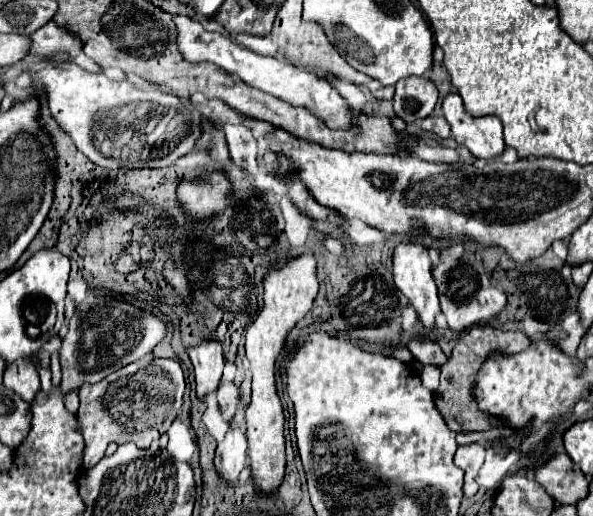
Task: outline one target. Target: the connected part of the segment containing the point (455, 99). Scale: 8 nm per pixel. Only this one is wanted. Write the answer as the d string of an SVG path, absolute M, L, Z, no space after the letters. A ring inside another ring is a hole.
M448 94L442 104L444 118L452 126L452 136L474 156L490 160L502 156L506 144L502 138L502 122L494 116L474 118L466 112L460 94Z

